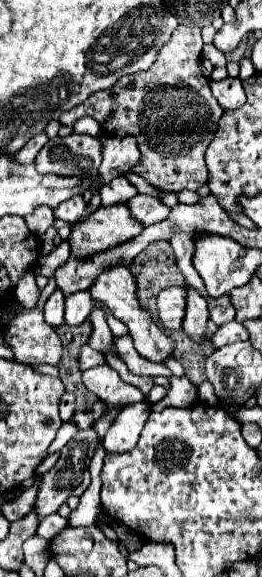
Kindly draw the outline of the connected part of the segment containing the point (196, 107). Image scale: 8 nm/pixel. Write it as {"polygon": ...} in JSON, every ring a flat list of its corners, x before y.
{"polygon":[[178,25,176,31,172,33,172,39,160,49,156,63,148,71,126,75,112,89,104,89,104,91,98,91,96,95,90,95,80,107,72,107,72,111,66,111,64,115,60,115,60,123,72,125,80,117,90,115,102,125,104,135,116,135,116,137,134,135,142,153,142,163,134,169,136,175,144,177,148,183,164,191,184,191,184,189,196,191,208,181,208,167,204,161,204,153,224,113,198,67,202,45,204,43,202,43,198,27]]}

